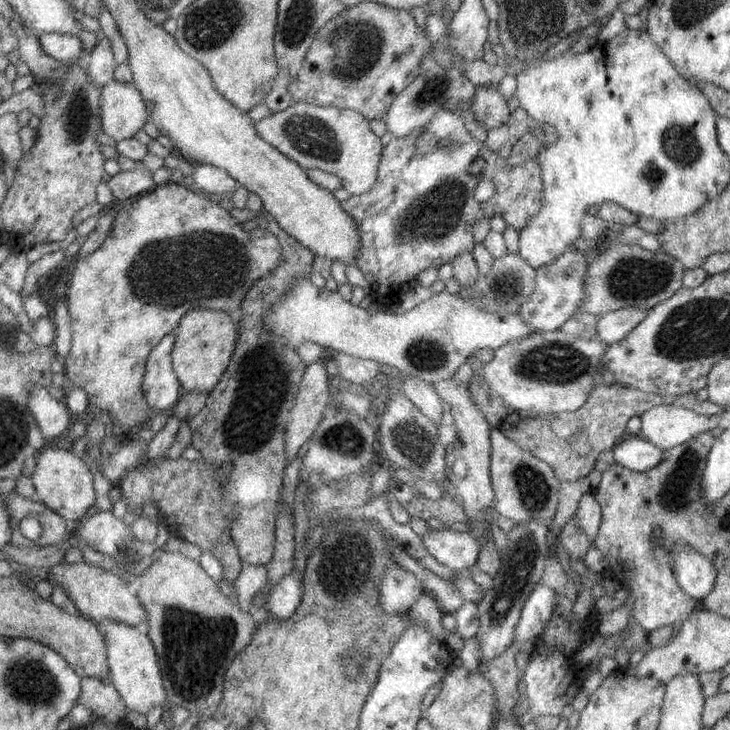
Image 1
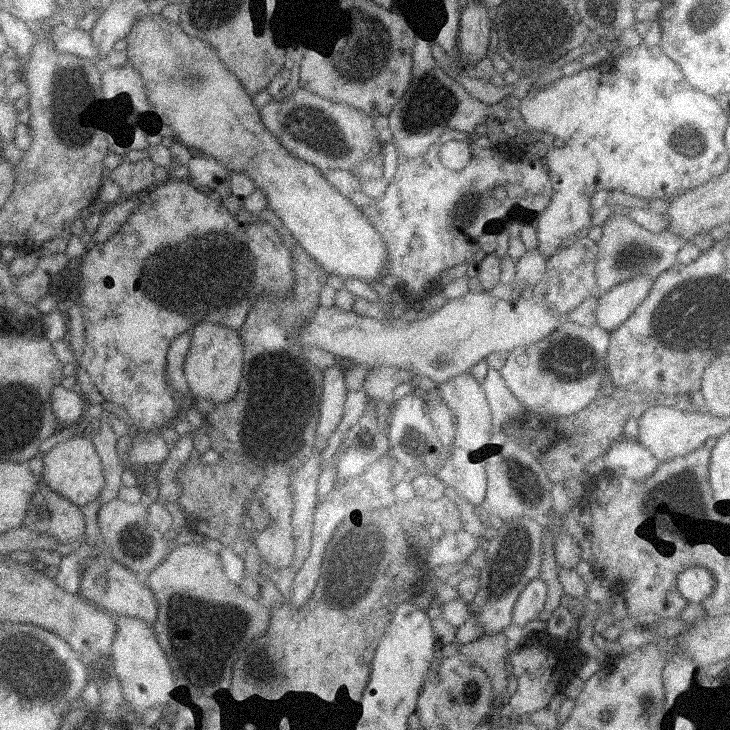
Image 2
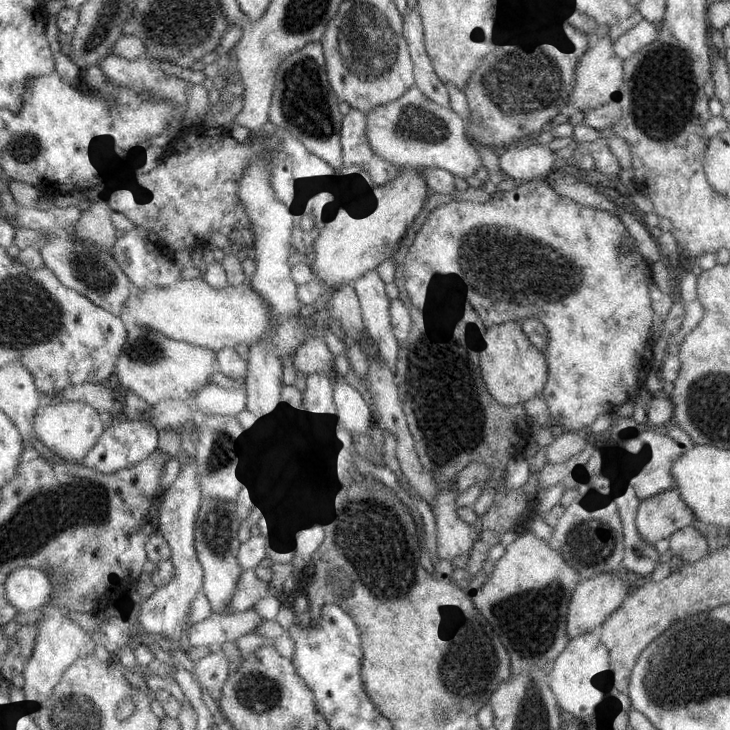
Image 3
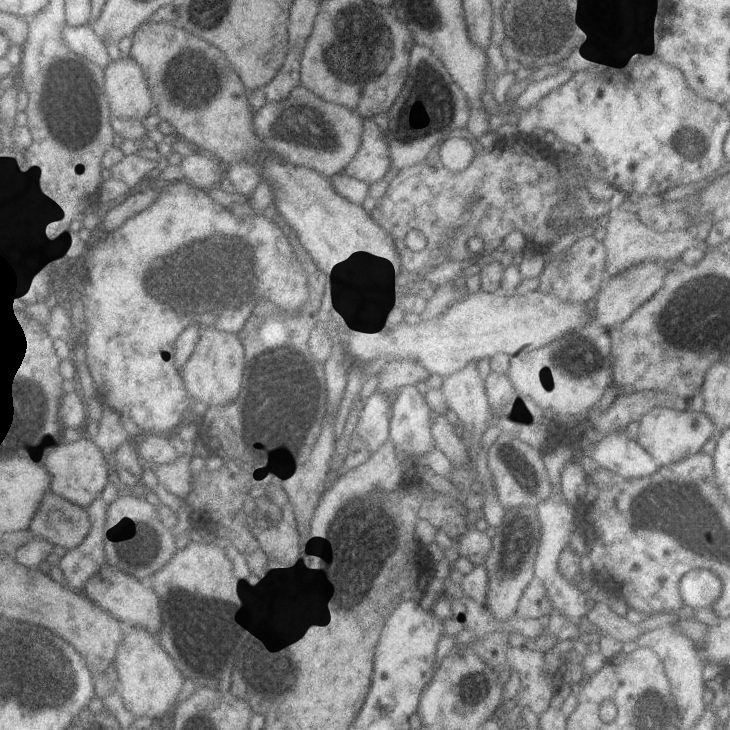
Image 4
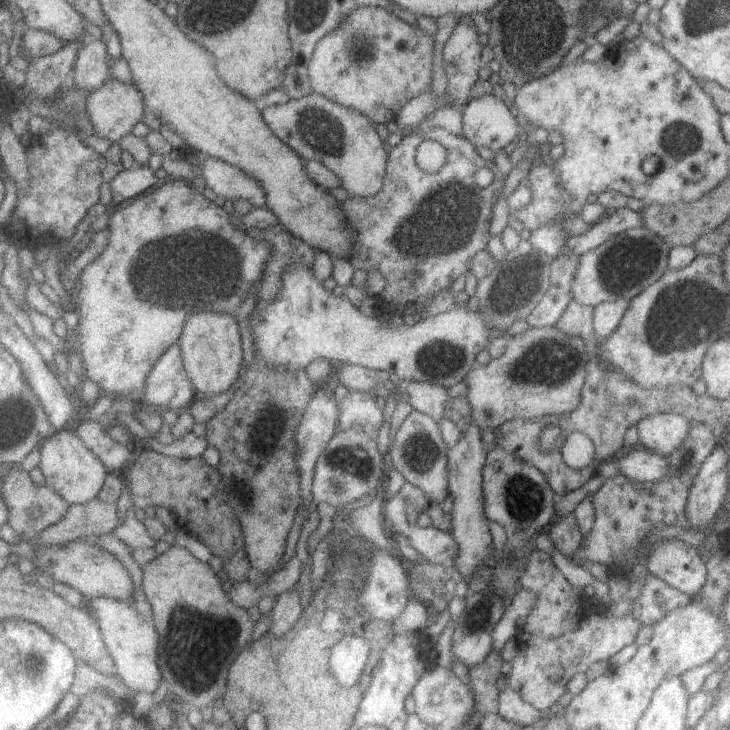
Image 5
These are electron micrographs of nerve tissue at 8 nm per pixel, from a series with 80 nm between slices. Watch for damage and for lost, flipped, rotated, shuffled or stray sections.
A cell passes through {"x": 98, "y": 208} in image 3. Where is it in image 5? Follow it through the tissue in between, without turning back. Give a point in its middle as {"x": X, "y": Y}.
{"x": 623, "y": 266}

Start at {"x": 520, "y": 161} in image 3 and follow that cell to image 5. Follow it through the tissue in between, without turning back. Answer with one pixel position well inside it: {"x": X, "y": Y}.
{"x": 229, "y": 183}

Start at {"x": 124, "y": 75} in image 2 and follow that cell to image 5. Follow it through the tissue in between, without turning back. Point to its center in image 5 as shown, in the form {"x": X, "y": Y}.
{"x": 112, "y": 111}

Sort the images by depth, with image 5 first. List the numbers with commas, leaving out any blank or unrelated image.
5, 1, 2, 4, 3

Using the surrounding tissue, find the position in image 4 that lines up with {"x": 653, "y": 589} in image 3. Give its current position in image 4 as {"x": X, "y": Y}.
{"x": 72, "y": 596}

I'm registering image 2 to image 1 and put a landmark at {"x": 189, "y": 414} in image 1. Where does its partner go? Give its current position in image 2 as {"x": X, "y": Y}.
{"x": 206, "y": 417}

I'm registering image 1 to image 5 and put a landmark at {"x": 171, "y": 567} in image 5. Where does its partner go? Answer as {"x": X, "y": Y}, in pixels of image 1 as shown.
{"x": 162, "y": 575}

